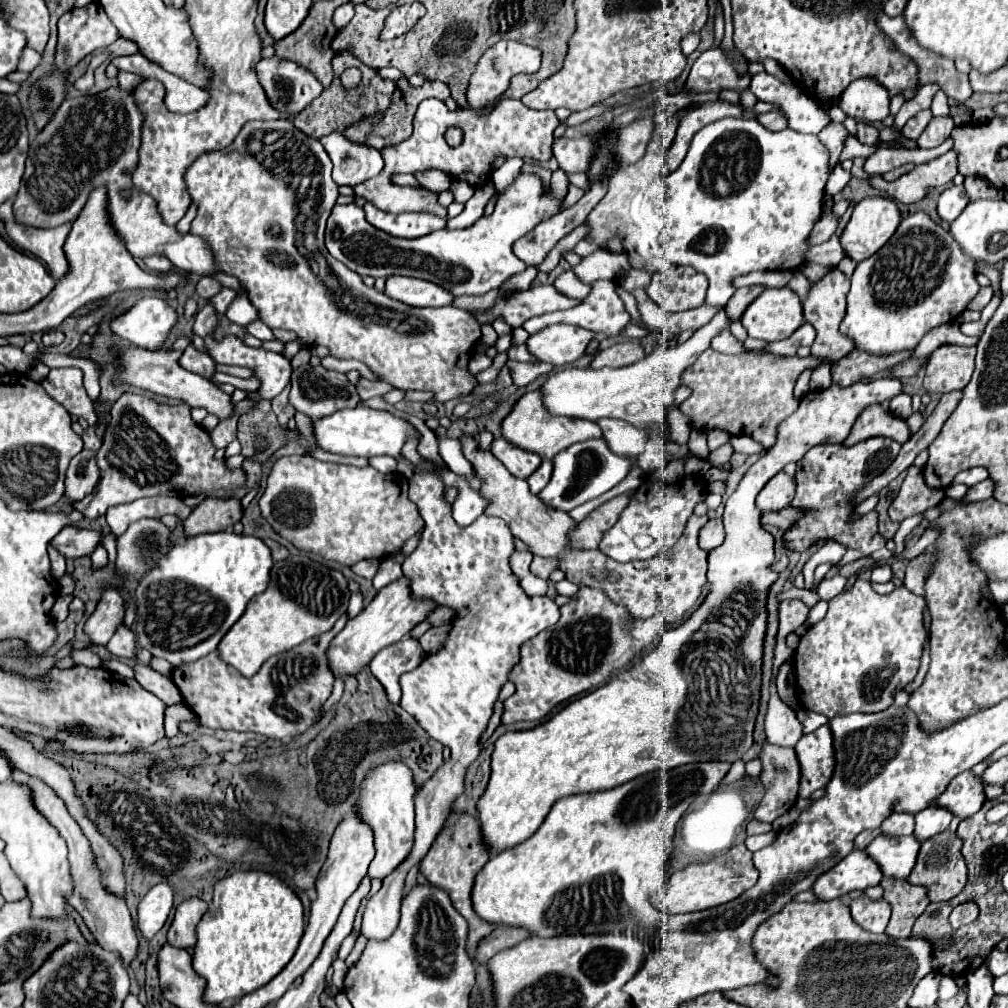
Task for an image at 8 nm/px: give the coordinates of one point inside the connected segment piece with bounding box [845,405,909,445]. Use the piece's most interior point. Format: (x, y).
(874, 420)

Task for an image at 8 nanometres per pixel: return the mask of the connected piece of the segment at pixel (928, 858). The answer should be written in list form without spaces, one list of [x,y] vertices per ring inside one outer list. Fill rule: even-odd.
[[[943,831],[937,837],[931,837],[927,841],[921,843],[919,855],[917,855],[917,863],[913,867],[913,873],[907,877],[909,883],[913,885],[921,885],[927,889],[927,897],[937,903],[937,901],[947,901],[951,897],[955,897],[965,881],[967,881],[967,867],[965,867],[965,859],[961,855],[961,839],[955,833]]]

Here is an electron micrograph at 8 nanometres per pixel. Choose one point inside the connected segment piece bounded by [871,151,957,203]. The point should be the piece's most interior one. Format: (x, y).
(911, 187)

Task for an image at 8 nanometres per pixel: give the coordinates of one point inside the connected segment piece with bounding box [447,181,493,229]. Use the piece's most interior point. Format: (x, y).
(474, 208)

